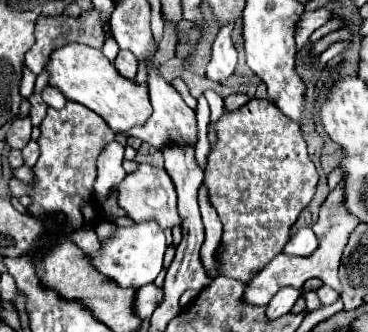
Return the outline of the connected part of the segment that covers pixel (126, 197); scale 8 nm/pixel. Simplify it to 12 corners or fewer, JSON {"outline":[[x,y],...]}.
{"outline":[[141,163],[115,185],[133,221],[181,225],[177,193],[163,167]]}

